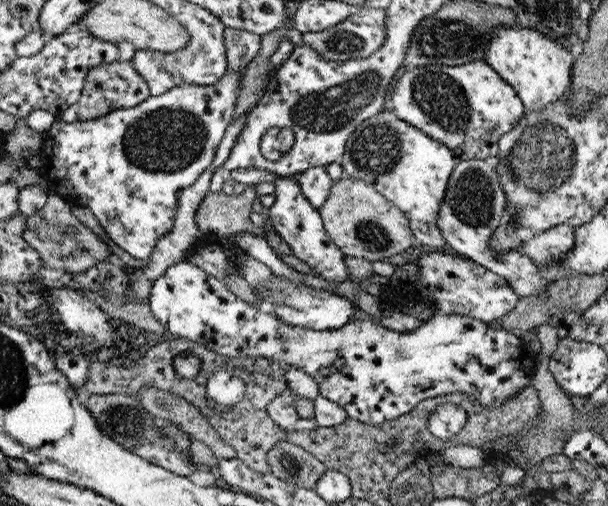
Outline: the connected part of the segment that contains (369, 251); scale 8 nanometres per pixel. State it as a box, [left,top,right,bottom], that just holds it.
[317,176,415,263]

